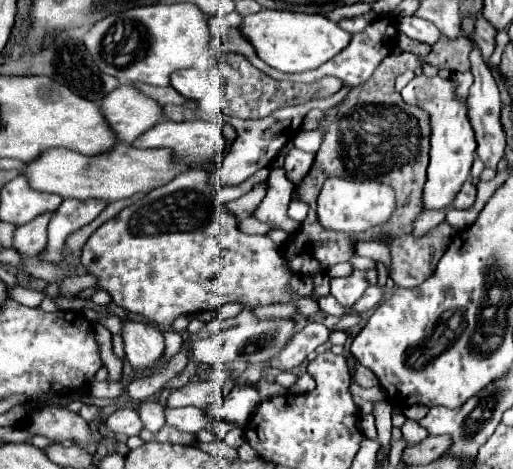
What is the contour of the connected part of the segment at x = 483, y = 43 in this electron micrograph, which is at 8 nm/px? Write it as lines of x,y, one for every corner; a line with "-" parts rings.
479,16
477,26
475,26
473,40
475,40
475,44
481,48
483,58
489,58
489,56
493,54
493,50
497,48
497,40
495,40
495,36
497,36
497,30
495,30
483,16

